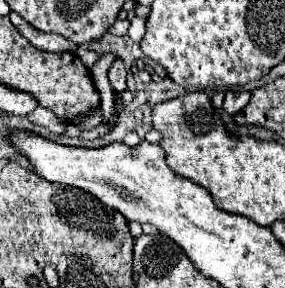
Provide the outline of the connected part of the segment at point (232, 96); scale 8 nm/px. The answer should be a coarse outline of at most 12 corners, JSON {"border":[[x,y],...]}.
{"border":[[228,90],[222,108],[240,112],[250,102],[248,90]]}

